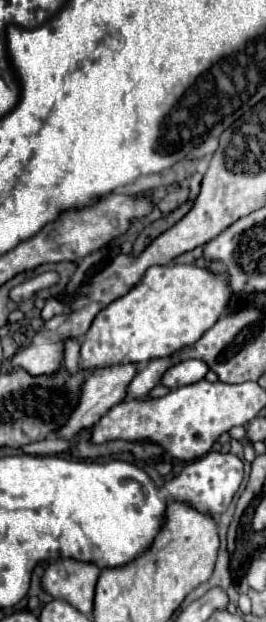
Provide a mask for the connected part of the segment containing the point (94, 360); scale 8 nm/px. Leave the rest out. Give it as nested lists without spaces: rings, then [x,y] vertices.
[[[172,264],[172,266],[152,266],[140,284],[136,284],[126,296],[114,300],[104,308],[92,322],[90,330],[84,336],[80,350],[80,368],[96,370],[114,364],[128,362],[148,362],[152,358],[162,358],[178,352],[184,346],[190,346],[202,338],[202,334],[216,324],[230,300],[230,274],[228,272],[210,272],[194,264]]]

